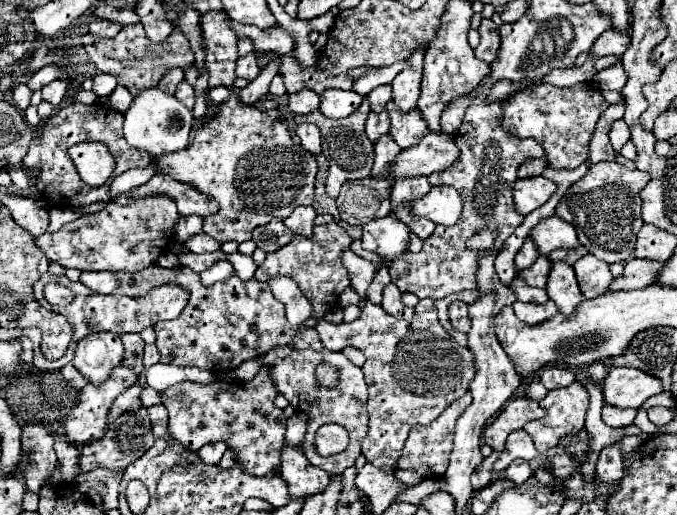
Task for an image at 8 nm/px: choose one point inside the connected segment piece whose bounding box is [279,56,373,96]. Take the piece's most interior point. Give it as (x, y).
(296, 77)

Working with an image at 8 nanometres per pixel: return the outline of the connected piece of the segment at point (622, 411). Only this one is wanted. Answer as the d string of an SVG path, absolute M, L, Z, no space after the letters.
M605 402L603 406L603 422L607 426L613 428L621 428L621 426L631 426L635 420L635 410L633 408L619 408L619 406L611 406Z

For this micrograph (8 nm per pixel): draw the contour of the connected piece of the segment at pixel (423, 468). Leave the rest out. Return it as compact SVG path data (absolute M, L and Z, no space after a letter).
M467 392L463 398L455 400L451 406L447 406L439 418L435 418L431 424L417 424L415 428L411 428L409 438L401 450L401 458L397 460L397 468L399 470L411 470L417 472L421 478L439 478L443 476L443 472L447 470L449 464L449 452L451 452L451 436L453 436L453 428L457 418L463 414L463 410L471 404L471 394Z

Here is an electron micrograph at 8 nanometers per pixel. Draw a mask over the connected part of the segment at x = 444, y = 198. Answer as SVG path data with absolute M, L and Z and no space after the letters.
M435 186L427 196L411 202L411 214L429 218L435 224L453 226L461 216L459 192L451 186Z

